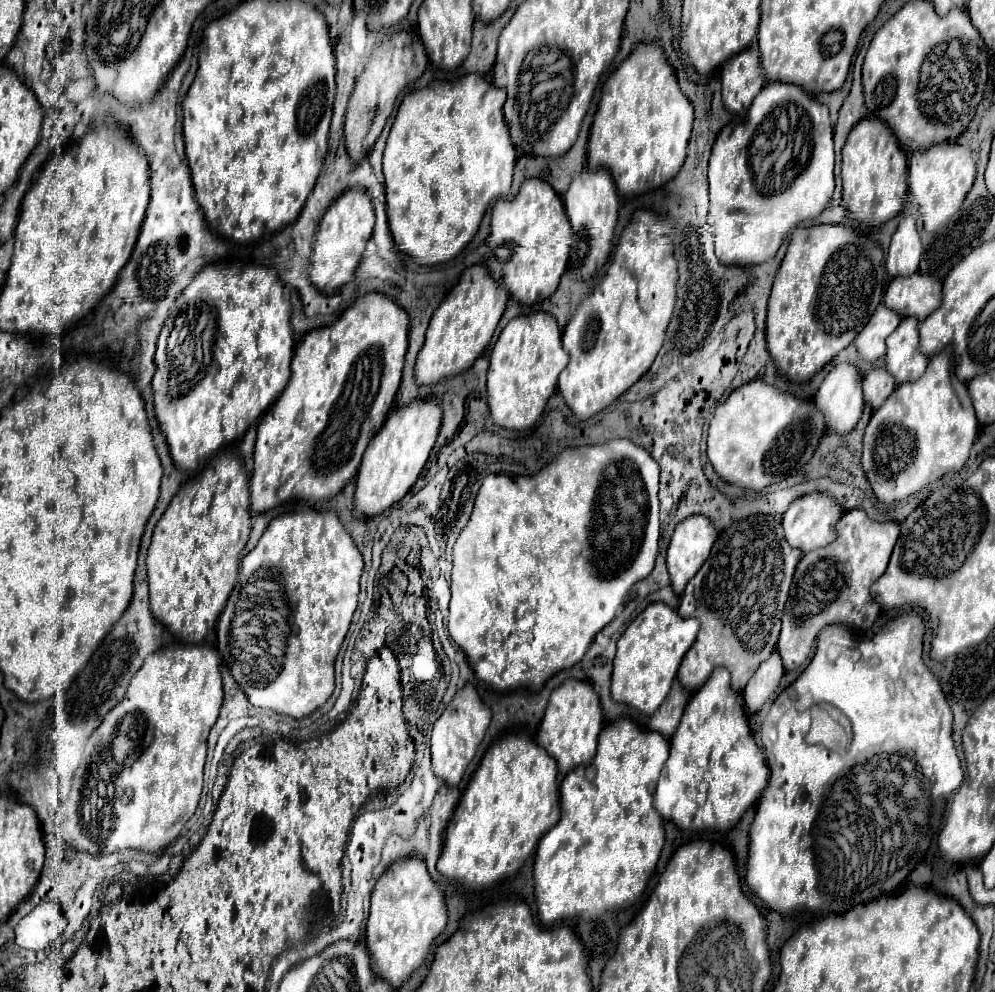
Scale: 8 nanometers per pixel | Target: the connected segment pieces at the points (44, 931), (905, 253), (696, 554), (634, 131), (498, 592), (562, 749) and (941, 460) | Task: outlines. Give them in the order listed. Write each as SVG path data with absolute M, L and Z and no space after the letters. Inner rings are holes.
M42 902L36 906L14 930L16 944L26 950L42 950L62 936L66 916L56 902Z
M904 218L890 242L890 250L886 256L886 272L888 278L900 276L900 274L914 274L918 270L922 256L922 244L916 230L914 218Z
M690 516L676 526L668 546L666 564L672 580L672 590L678 596L708 558L716 536L718 532L706 516Z
M640 42L632 52L630 56L610 74L612 78L608 78L602 86L602 92L600 92L600 100L598 100L598 110L596 110L596 116L594 116L594 122L592 122L592 128L590 128L590 138L588 138L588 166L591 168L596 166L604 166L608 168L614 182L618 184L618 192L622 196L636 196L636 194L642 194L642 192L648 192L648 190L654 190L654 188L660 188L664 186L668 180L672 180L678 170L682 168L684 164L684 158L686 158L686 146L688 146L688 140L690 140L690 130L692 130L692 120L694 120L694 110L692 110L692 104L688 102L688 98L682 94L680 86L678 86L678 80L676 80L676 74L672 70L672 66L668 66L668 60L666 60L666 54L662 50L662 46L658 42Z
M622 438L622 440L610 440L596 446L582 446L582 448L566 448L558 452L540 472L532 476L504 476L504 474L490 474L484 478L472 516L464 530L460 532L452 556L454 556L454 568L452 568L452 600L450 600L450 616L448 616L448 632L450 638L464 650L468 664L472 666L478 680L484 684L496 688L496 690L510 690L510 688L532 688L540 690L544 682L554 676L560 670L572 668L578 664L588 646L592 644L594 636L616 616L620 610L624 596L628 590L646 578L656 560L656 548L660 538L660 522L658 522L658 478L660 468L658 462L650 456L650 452L642 446L636 446L634 442Z
M566 680L550 696L536 742L558 762L558 770L566 774L576 766L590 764L596 752L596 738L600 730L602 730L602 706L598 692L588 682Z
M946 346L938 356L932 356L928 362L926 372L916 382L906 382L898 386L890 398L872 414L866 434L864 434L864 454L862 454L862 468L866 478L880 502L896 502L904 500L910 494L918 492L926 484L942 478L946 472L960 470L974 444L978 430L978 422L974 416L972 400L968 396L966 384L962 384L952 370L952 346Z

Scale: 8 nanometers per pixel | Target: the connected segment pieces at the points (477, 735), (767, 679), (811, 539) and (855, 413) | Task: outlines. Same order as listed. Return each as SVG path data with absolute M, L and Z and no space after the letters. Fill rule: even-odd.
M466 684L452 702L446 706L444 714L436 720L432 728L432 738L430 738L430 754L432 754L432 770L438 778L442 778L448 786L458 786L462 780L462 774L470 760L476 754L478 744L484 738L484 732L490 724L490 708L480 700L472 684Z
M774 650L770 658L756 670L756 674L750 678L750 682L742 692L748 712L758 712L768 702L772 692L778 688L782 674L784 674L784 666L780 654Z
M814 492L814 494L800 496L784 512L784 520L782 520L784 536L786 536L786 540L788 540L790 546L800 548L804 554L810 552L810 550L828 546L830 540L834 542L834 538L838 536L836 524L842 518L842 514L844 514L844 508L832 496L828 496L824 492Z
M850 362L836 364L820 384L814 402L826 412L828 430L850 432L864 408L860 370Z

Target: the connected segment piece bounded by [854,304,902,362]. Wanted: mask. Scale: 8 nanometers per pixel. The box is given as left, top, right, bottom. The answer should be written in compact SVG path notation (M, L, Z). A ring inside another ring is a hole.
M884 304L876 308L866 328L854 340L860 356L866 362L874 362L886 354L886 338L898 328L900 320L902 318L894 310L886 308Z

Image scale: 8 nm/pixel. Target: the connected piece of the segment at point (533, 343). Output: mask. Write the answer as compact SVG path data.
M532 312L526 316L518 316L506 324L506 328L500 332L492 354L490 354L490 368L488 368L488 406L492 420L498 426L504 426L508 430L524 430L530 428L538 416L542 414L546 400L554 394L556 382L560 372L568 364L568 352L562 348L560 342L560 328L558 322L546 314L546 312Z

